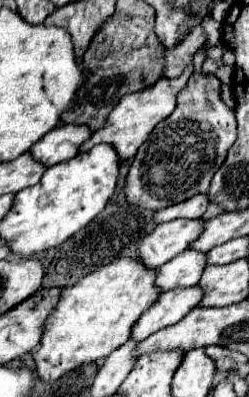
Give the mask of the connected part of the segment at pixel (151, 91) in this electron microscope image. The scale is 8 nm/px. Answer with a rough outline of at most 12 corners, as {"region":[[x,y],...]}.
{"region":[[193,70],[127,94],[105,126],[81,144],[113,146],[133,158],[163,118]]}

